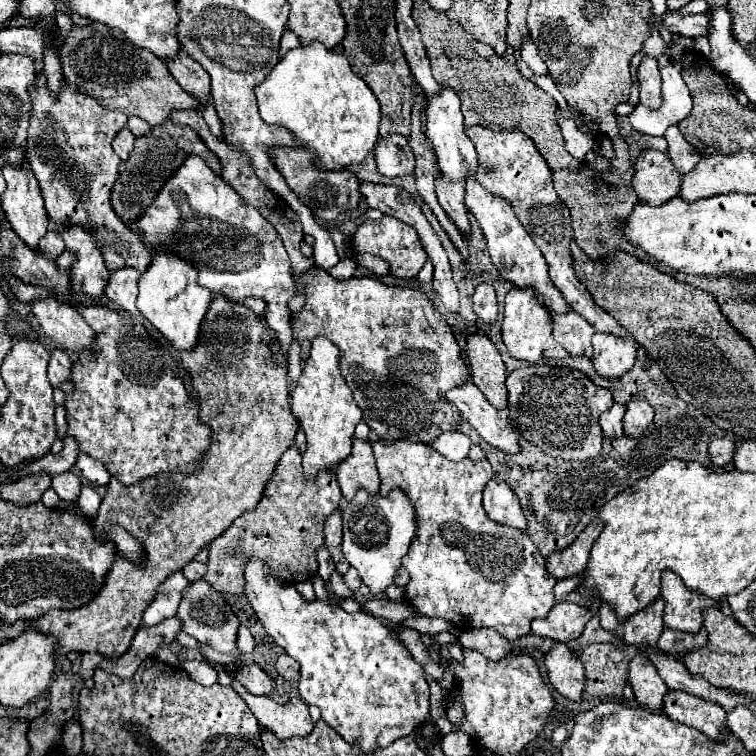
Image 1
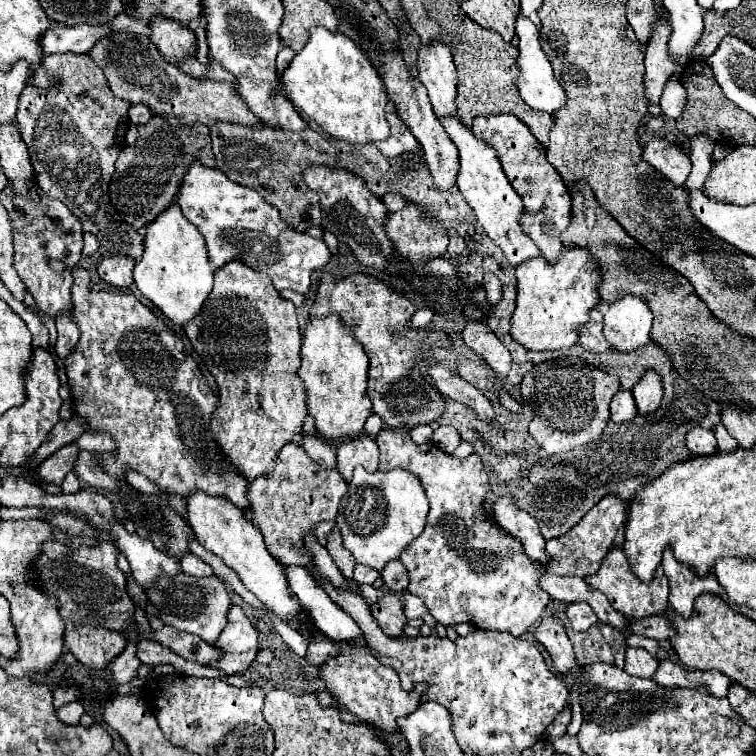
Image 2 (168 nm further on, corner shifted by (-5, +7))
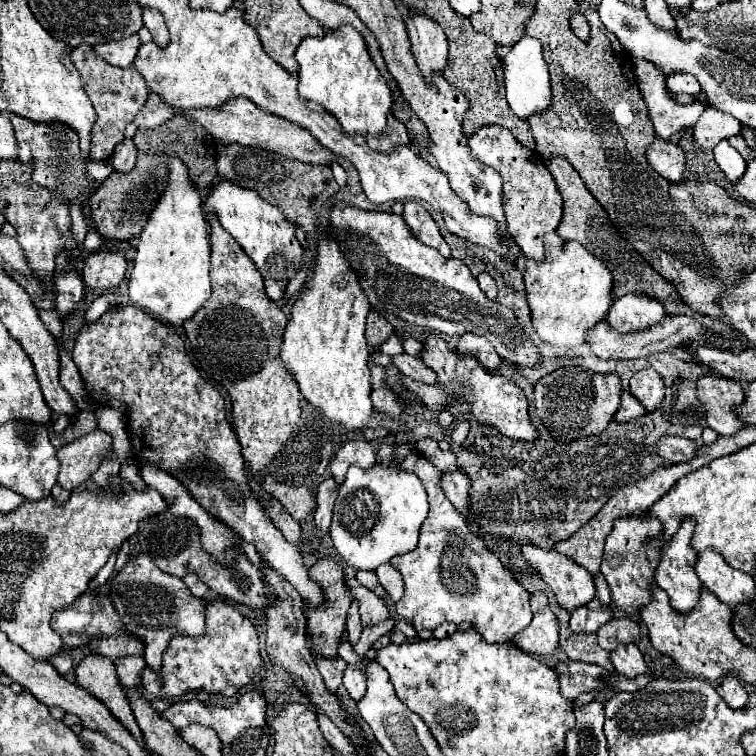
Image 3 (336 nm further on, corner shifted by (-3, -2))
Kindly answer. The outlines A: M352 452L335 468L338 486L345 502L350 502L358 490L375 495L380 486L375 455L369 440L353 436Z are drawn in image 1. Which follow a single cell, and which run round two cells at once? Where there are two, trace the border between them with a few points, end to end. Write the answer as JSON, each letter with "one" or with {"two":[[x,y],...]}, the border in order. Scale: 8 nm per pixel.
{"A":"one"}

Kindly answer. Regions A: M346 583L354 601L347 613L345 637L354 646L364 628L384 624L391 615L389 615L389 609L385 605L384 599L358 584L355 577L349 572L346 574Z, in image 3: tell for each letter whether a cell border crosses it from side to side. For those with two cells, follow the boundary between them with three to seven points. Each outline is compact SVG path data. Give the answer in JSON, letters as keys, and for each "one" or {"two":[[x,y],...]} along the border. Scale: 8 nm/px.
{"A":{"two":[[354,600],[357,601],[358,613],[364,627]]}}

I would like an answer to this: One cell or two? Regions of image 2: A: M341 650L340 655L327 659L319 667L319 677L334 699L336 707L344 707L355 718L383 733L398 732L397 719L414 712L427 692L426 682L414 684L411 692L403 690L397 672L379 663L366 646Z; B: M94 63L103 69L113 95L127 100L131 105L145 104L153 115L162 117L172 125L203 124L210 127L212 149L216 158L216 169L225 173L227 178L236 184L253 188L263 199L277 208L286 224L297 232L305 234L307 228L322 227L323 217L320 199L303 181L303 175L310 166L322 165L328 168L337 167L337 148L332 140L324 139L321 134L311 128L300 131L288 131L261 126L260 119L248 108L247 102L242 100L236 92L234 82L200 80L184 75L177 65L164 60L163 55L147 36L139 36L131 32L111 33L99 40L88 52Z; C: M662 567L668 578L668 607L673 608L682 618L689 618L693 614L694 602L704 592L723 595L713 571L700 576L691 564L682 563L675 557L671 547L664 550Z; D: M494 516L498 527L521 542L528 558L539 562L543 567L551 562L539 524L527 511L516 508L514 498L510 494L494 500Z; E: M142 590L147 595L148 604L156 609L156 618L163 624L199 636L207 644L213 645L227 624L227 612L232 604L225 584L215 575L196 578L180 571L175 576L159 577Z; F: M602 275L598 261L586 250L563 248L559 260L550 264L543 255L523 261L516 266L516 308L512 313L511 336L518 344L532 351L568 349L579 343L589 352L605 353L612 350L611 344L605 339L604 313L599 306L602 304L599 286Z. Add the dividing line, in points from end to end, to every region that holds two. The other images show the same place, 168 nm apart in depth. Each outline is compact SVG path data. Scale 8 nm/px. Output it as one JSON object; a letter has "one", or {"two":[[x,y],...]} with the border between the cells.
{"A":"one","B":{"two":[[209,126],[216,121],[222,121],[238,123],[249,127],[260,127]]},"C":"one","D":"one","E":"one","F":{"two":[[598,307],[596,306],[588,313],[588,319],[578,330],[578,341]]}}

